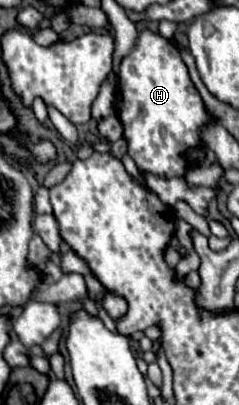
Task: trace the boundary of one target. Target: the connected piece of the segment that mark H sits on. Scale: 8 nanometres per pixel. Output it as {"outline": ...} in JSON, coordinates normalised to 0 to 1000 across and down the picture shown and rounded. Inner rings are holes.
{"outline":[[[598,74],[556,128],[506,153],[490,217],[490,286],[515,306],[531,380],[565,395],[582,425],[674,440],[766,435],[791,415],[774,375],[791,365],[841,365],[841,316],[883,286],[808,212],[741,119],[682,89]]]}

